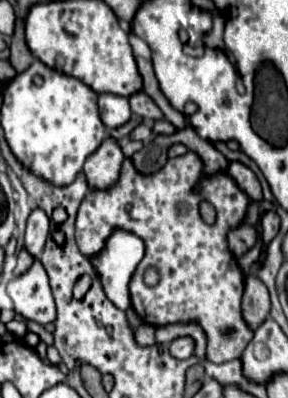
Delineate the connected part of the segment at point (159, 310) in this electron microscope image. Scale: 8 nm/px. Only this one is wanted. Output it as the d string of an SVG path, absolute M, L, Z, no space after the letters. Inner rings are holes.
M193 151L169 159L167 165L153 175L137 173L131 161L125 159L121 177L111 189L91 189L83 199L77 213L75 239L79 251L85 257L93 257L105 247L107 237L117 227L141 237L147 247L129 285L133 309L153 327L189 321L201 323L209 341L207 359L225 363L241 357L253 337L253 331L241 315L245 275L227 245L229 231L245 221L247 207L249 197L239 189L233 177L227 173L205 175L203 161ZM195 187L199 189L195 191ZM201 199L207 199L217 211L217 221L213 225L203 223L199 215ZM147 267L155 267L161 277L161 283L153 289L143 281Z

